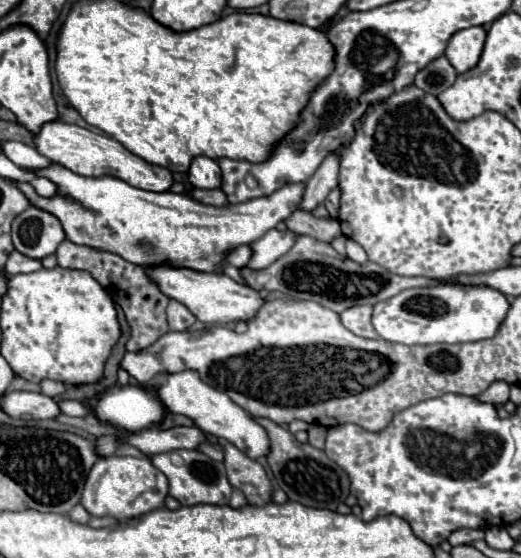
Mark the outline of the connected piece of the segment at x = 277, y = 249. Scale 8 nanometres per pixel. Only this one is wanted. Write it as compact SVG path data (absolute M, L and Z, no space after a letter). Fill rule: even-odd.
M277 229L267 231L261 239L251 243L253 259L249 261L247 267L251 267L251 269L269 267L271 263L275 263L281 255L285 255L293 247L295 239L297 239L297 235L289 229L287 231L277 231Z

